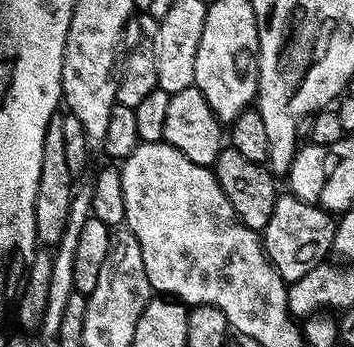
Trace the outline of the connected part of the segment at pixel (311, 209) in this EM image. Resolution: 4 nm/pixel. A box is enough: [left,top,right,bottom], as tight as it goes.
[261,193,336,285]

